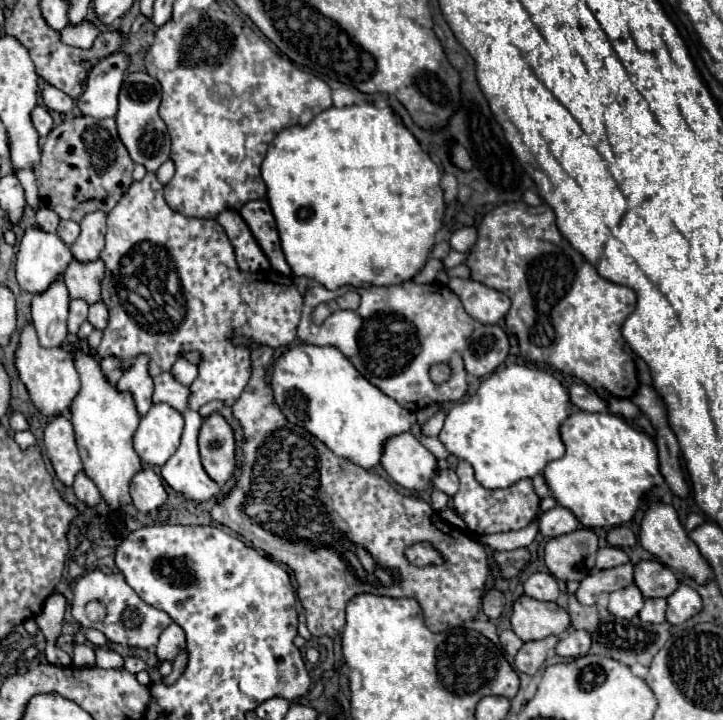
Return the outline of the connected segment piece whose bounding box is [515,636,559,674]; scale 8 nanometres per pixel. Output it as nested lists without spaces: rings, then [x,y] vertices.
[[[547,636],[543,640],[525,642],[523,648],[515,656],[515,670],[523,672],[523,674],[535,674],[539,670],[539,666],[545,662],[549,650],[553,650],[557,646],[557,642],[559,642],[557,636]]]

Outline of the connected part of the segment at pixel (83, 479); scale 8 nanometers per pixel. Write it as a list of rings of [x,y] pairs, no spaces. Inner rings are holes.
[[[85,470],[77,472],[75,482],[73,482],[73,492],[75,492],[75,496],[77,496],[79,500],[83,500],[83,502],[89,504],[89,506],[99,504],[99,500],[101,500],[99,488],[97,488],[97,486],[93,484],[93,480],[85,474]]]

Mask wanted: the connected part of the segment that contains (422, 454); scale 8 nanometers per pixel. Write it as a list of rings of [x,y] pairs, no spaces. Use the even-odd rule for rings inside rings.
[[[409,432],[385,440],[381,466],[391,480],[407,490],[431,488],[431,474],[437,468],[435,456]]]

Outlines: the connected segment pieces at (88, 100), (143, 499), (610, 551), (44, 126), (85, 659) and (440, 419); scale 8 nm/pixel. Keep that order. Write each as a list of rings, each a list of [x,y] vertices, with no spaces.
[[[121,50],[105,56],[93,66],[85,82],[85,90],[79,96],[83,116],[105,118],[117,114],[117,98],[129,64],[129,54]]]
[[[143,468],[133,476],[129,494],[131,494],[133,506],[145,514],[159,510],[167,498],[163,482],[153,468]]]
[[[607,546],[597,552],[597,568],[615,568],[625,562],[629,562],[629,556],[621,548]]]
[[[37,106],[33,112],[31,112],[31,122],[35,126],[35,130],[39,132],[39,136],[47,136],[51,126],[53,126],[53,118],[49,116],[49,112],[41,106]]]
[[[75,644],[75,666],[77,668],[91,668],[95,666],[95,652],[85,644]]]
[[[443,410],[434,414],[423,426],[422,432],[426,436],[438,436],[442,430],[446,414]]]

